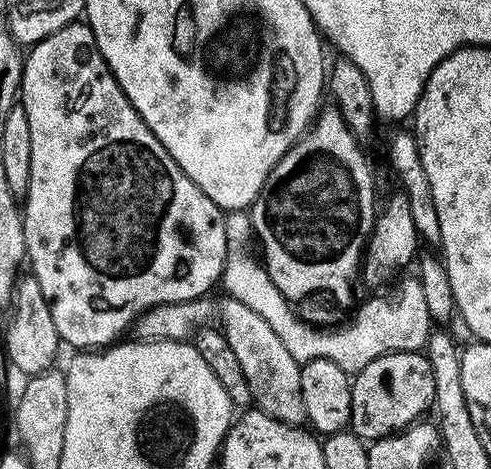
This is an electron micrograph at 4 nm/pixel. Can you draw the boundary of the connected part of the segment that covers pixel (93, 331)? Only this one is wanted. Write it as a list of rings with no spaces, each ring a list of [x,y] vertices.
[[[80,19],[74,20],[66,27],[54,31],[54,35],[46,35],[46,39],[27,50],[18,101],[26,111],[26,123],[30,123],[30,183],[22,198],[24,251],[27,260],[32,260],[31,276],[35,277],[50,307],[54,327],[65,346],[73,345],[76,351],[96,351],[111,346],[125,336],[123,333],[127,329],[129,332],[133,328],[136,318],[141,317],[147,309],[153,309],[155,305],[193,301],[196,297],[205,296],[209,292],[207,289],[221,280],[228,247],[225,214],[184,174],[182,167],[174,163],[170,151],[166,151],[166,147],[158,143],[154,131],[146,127],[142,115],[138,115],[122,91],[118,79],[114,79],[102,51],[98,51],[94,31],[87,23]]]

